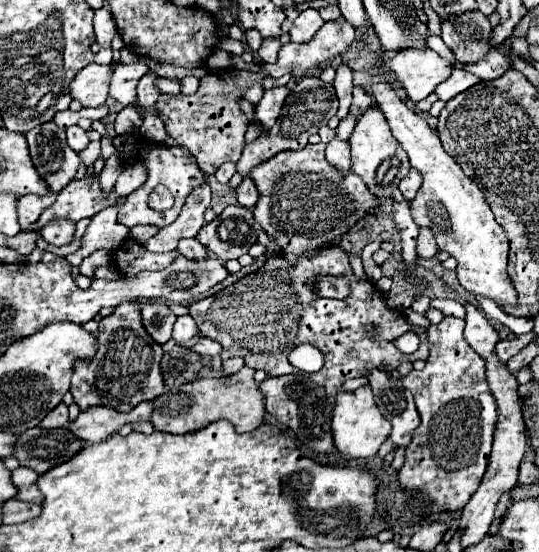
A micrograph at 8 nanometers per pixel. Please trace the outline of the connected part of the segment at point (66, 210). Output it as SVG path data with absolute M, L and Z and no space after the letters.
M83 177L79 181L71 181L55 199L47 211L37 219L37 229L43 229L45 223L51 223L53 219L69 219L69 221L79 221L83 217L91 217L99 213L101 209L115 205L117 203L117 193L113 191L111 195L103 197L99 183L91 181L91 177Z

